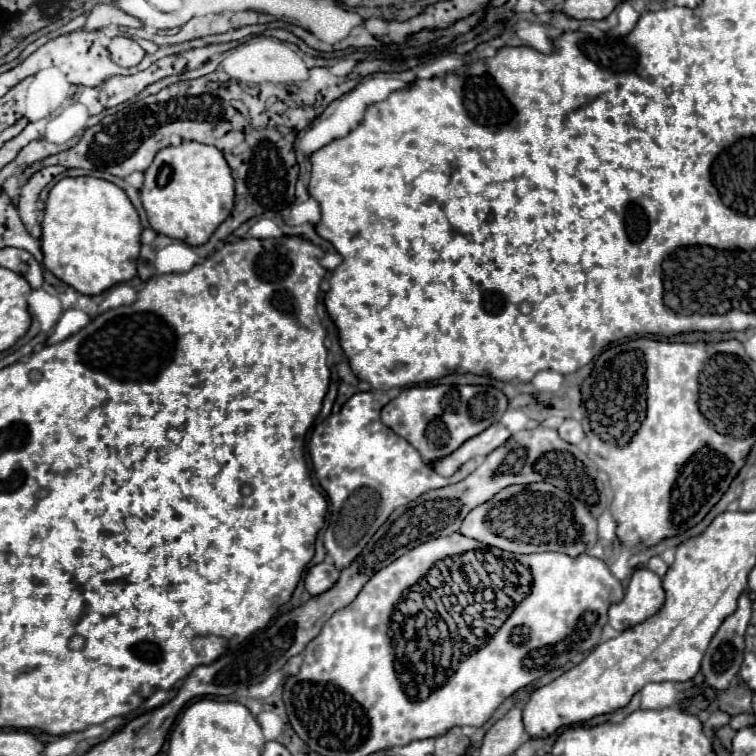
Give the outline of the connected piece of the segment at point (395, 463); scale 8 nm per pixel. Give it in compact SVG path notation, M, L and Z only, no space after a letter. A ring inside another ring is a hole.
M382 390L358 392L342 406L342 410L338 414L330 414L324 422L320 422L312 430L312 436L308 442L310 458L312 458L312 464L316 466L316 470L314 470L316 478L318 478L320 486L326 490L330 504L332 504L330 522L324 532L324 546L326 546L326 552L328 552L332 564L338 570L344 570L344 566L350 566L356 560L356 556L362 552L362 548L370 542L370 538L376 534L376 530L388 520L388 516L398 506L404 506L404 504L416 500L418 496L422 496L428 490L444 488L448 484L456 484L456 482L464 480L482 462L482 458L468 460L452 478L444 478L444 476L436 474L430 466L426 466L422 462L418 450L410 442L406 442L404 438L400 438L398 434L394 434L380 422L380 410L388 402L390 402L390 398Z

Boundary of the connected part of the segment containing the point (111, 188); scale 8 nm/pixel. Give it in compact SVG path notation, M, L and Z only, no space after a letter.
M92 176L62 178L50 190L44 208L44 266L76 292L98 296L120 282L130 282L138 274L140 234L140 216L122 188Z

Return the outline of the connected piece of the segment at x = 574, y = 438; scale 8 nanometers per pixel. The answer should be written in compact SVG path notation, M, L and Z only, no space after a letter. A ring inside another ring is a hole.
M564 420L564 424L558 428L558 434L568 444L580 444L584 440L584 430L576 420Z

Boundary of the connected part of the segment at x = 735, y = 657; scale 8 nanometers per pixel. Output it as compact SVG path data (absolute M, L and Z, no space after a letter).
M742 594L738 598L736 612L722 622L704 654L702 674L706 684L712 686L714 690L728 690L732 680L740 672L744 634L750 622L750 614L752 602L748 600L746 594Z

